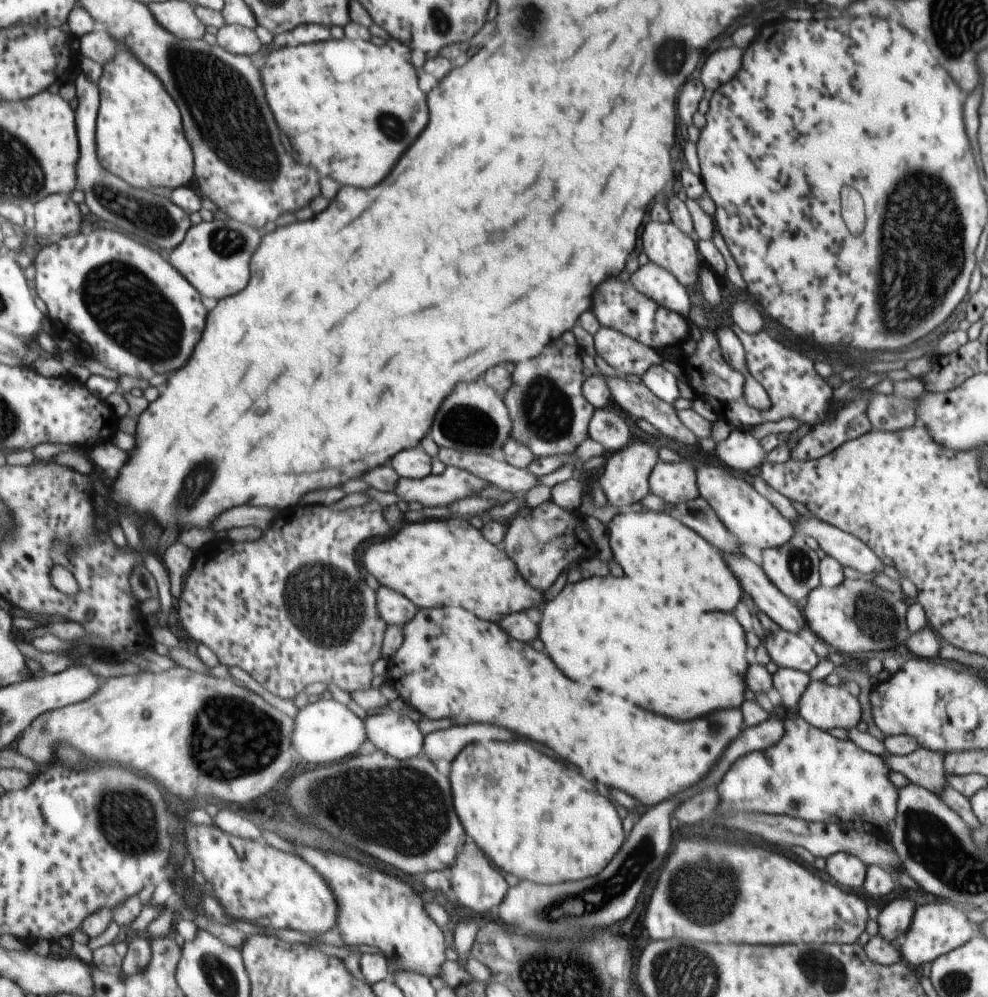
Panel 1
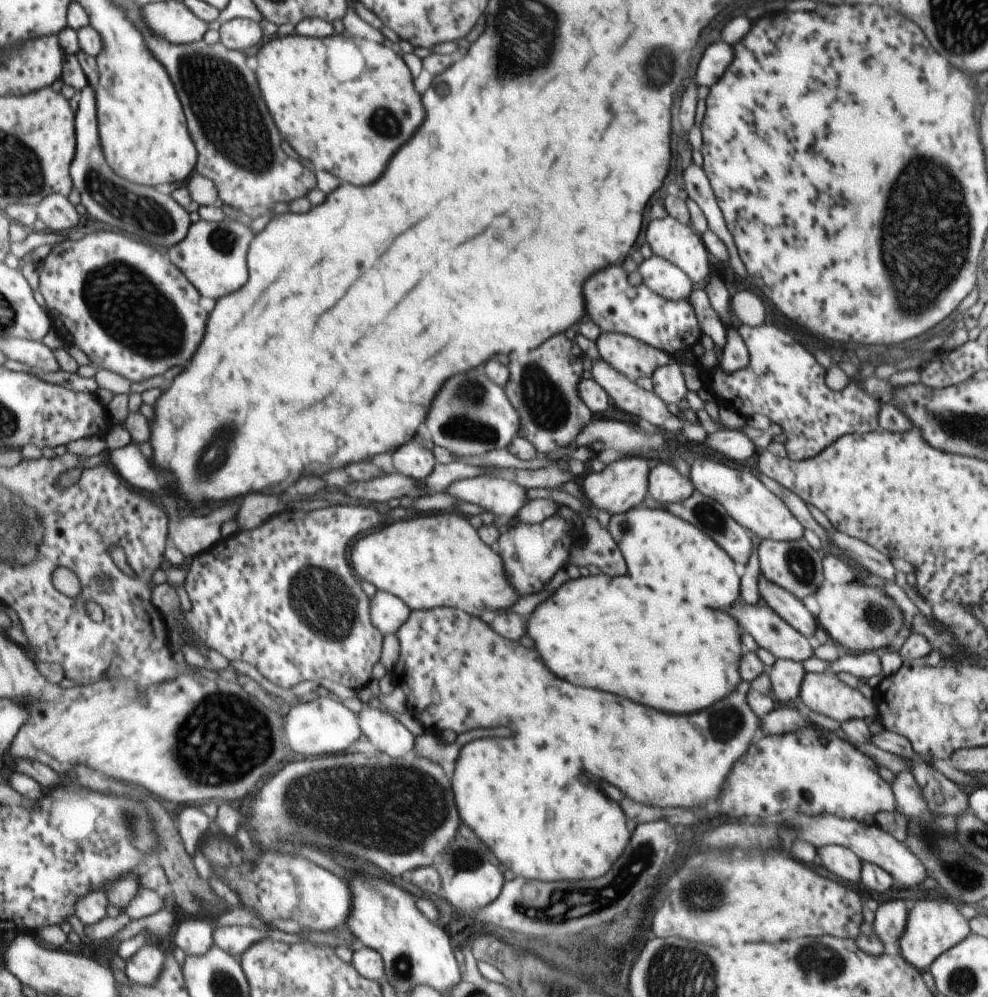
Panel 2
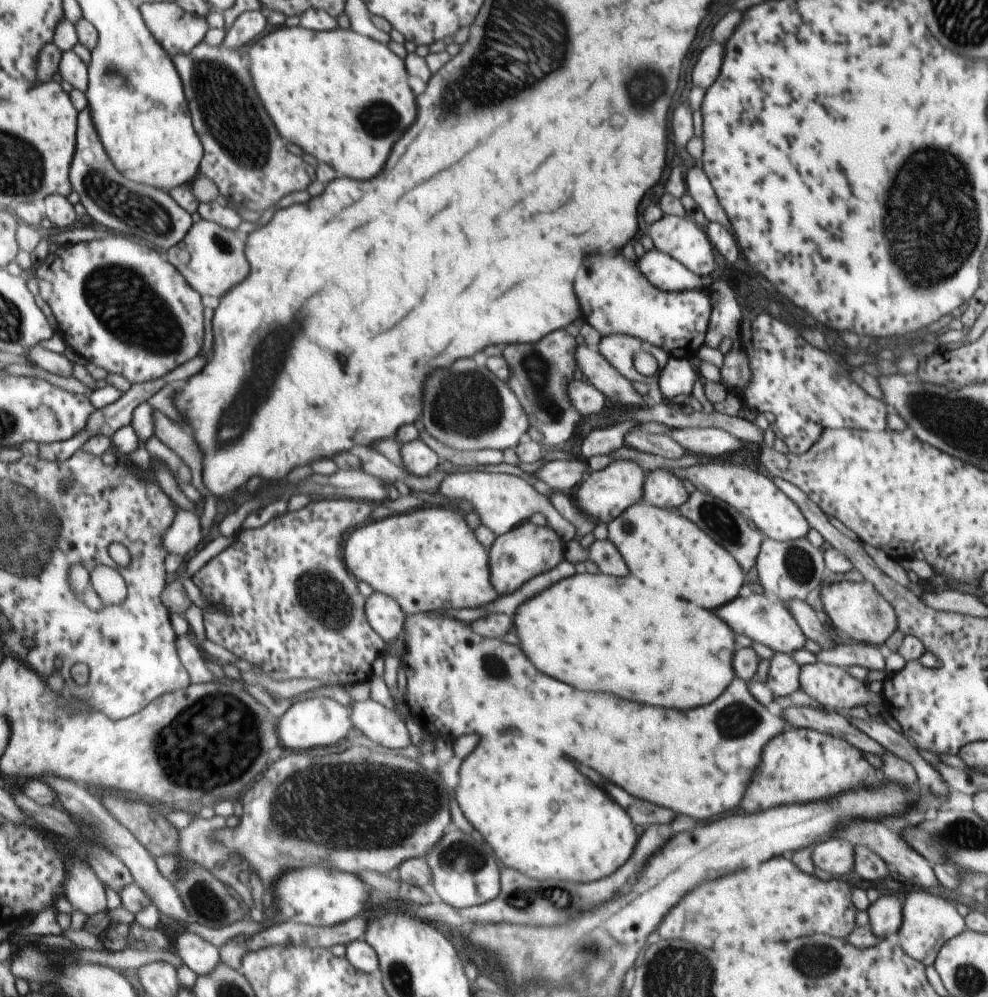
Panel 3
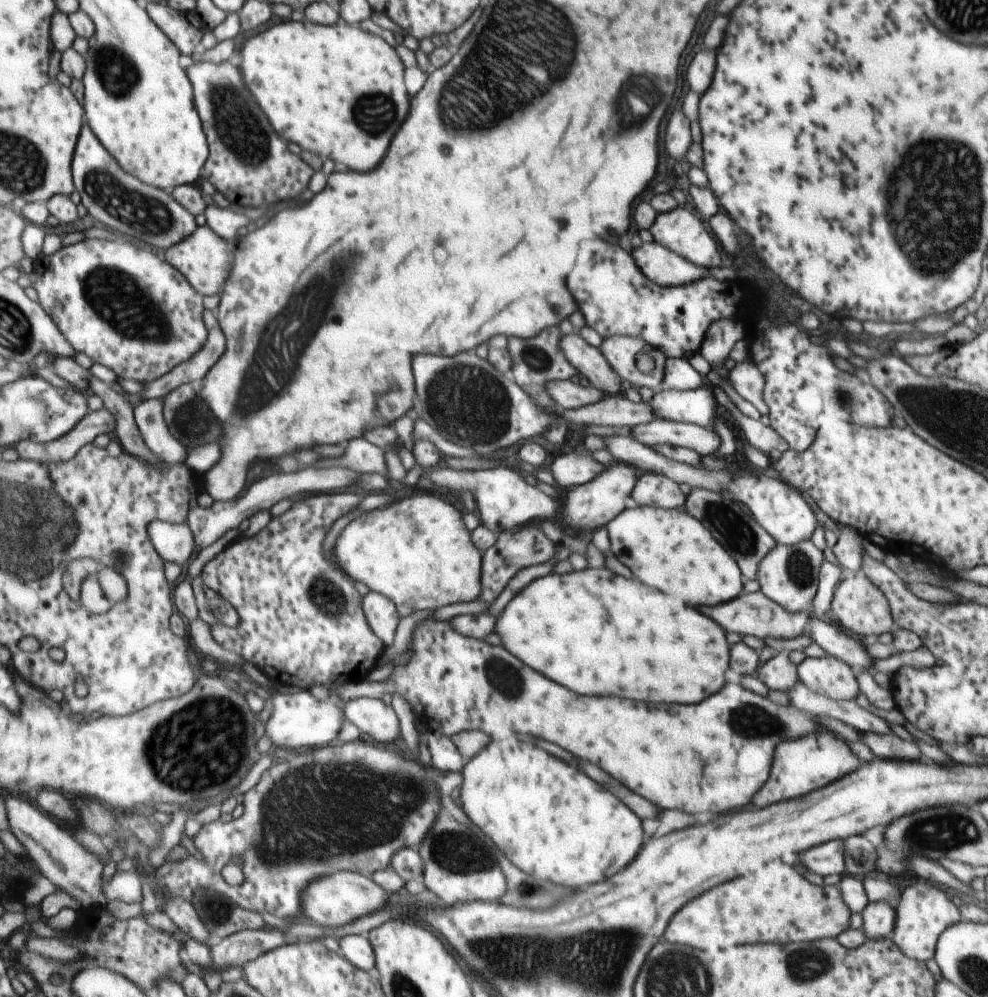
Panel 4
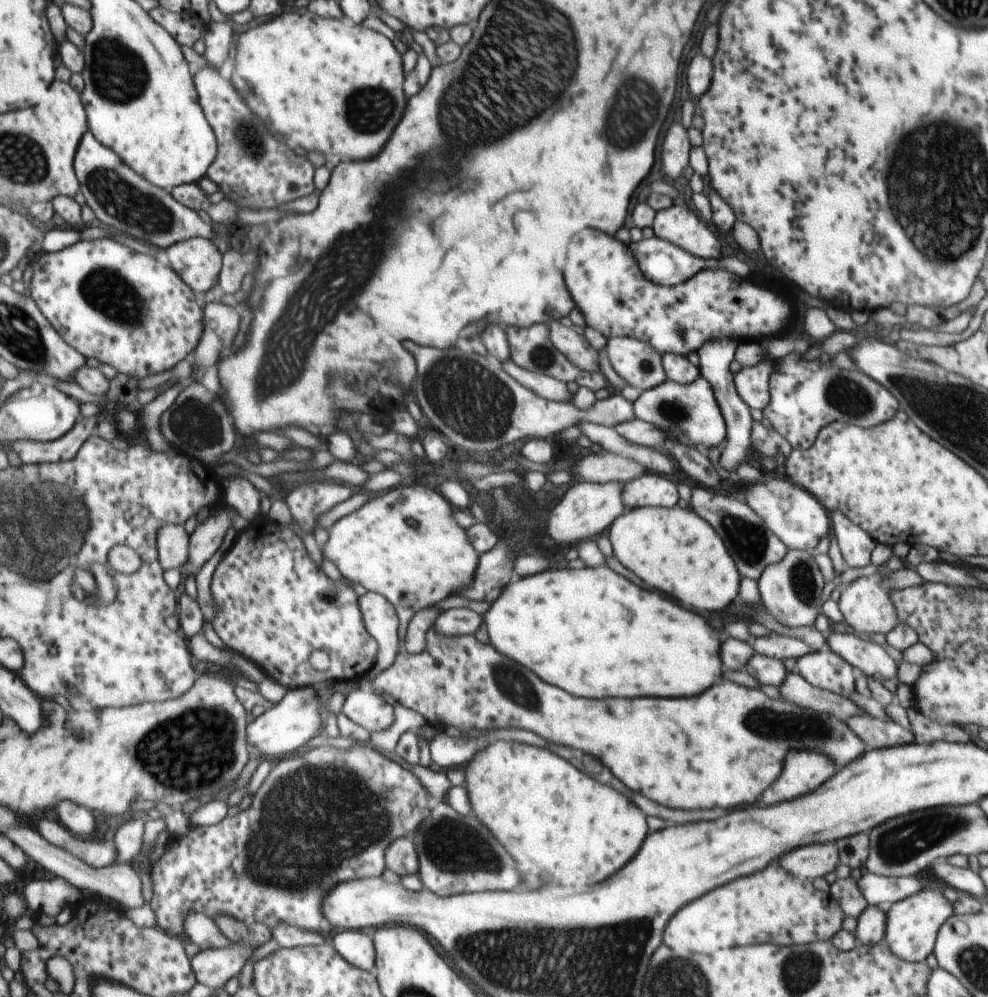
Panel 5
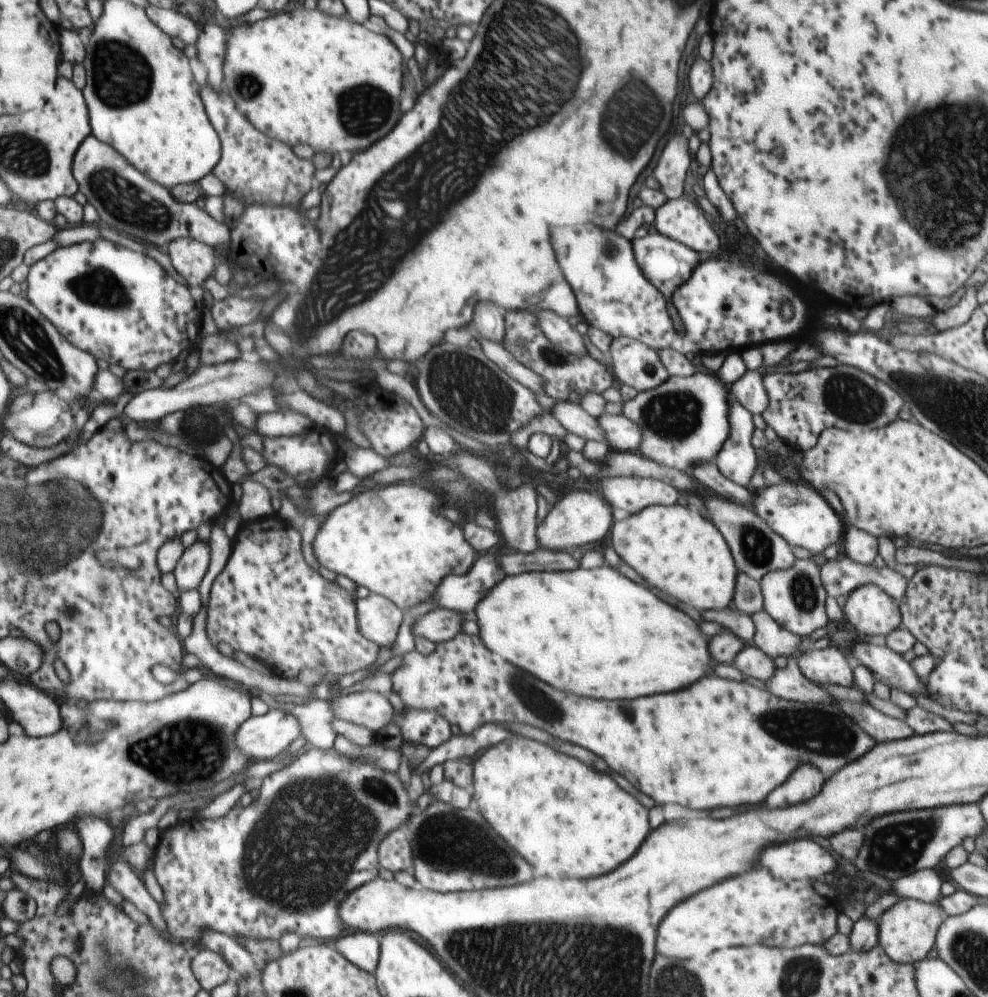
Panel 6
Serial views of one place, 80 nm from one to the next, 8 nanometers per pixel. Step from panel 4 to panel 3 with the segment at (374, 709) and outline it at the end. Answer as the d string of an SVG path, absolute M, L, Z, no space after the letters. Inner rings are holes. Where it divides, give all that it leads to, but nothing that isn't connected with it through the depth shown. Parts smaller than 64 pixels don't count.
M370 699L352 702L351 716L355 728L363 734L363 741L381 745L389 750L403 750L411 744L401 716Z

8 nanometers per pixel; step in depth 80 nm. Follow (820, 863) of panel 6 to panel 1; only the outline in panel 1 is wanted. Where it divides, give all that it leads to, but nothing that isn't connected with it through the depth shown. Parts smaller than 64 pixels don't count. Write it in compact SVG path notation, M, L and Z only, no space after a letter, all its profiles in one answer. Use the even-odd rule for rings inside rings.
M839 851L825 858L825 872L843 886L859 888L866 875L866 864L855 855Z

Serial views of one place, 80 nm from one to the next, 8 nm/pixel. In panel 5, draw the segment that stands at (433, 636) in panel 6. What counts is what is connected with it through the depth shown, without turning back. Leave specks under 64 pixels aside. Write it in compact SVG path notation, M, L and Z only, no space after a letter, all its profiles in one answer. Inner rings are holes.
M447 609L444 610L429 627L445 636L473 635L473 632L481 626L483 617L471 610Z

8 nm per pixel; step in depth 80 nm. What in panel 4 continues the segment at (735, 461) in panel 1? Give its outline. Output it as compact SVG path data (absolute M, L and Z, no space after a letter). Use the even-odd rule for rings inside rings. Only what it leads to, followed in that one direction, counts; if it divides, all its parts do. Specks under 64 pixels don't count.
M649 421L647 424L635 425L631 437L641 444L652 448L658 444L672 444L696 452L700 457L711 454L719 448L721 440L713 429L693 423Z

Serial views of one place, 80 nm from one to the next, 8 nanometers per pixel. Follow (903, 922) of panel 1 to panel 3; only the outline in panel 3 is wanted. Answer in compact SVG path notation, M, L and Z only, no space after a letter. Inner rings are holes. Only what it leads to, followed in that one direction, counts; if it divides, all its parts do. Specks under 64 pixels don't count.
M880 895L875 902L870 903L866 911L868 926L877 940L895 937L901 926L901 909L901 900L894 895Z

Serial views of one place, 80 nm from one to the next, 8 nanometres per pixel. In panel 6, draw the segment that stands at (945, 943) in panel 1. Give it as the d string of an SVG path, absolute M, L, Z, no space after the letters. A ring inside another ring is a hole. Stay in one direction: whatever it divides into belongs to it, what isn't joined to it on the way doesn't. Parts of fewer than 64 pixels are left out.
M902 898L899 899L897 902L895 902L892 906L890 906L887 910L885 910L882 915L879 917L879 922L878 924L878 942L879 946L883 948L883 950L886 952L886 955L891 959L894 960L896 963L899 964L915 964L916 962L922 961L923 959L926 958L927 952L931 950L931 947L934 946L934 939L937 938L937 932L938 928L941 926L943 922L945 922L945 917L946 914L944 910L940 907L940 900L939 898L939 904L937 903L924 903L923 901L920 900L915 900L915 899L910 899L910 898Z

